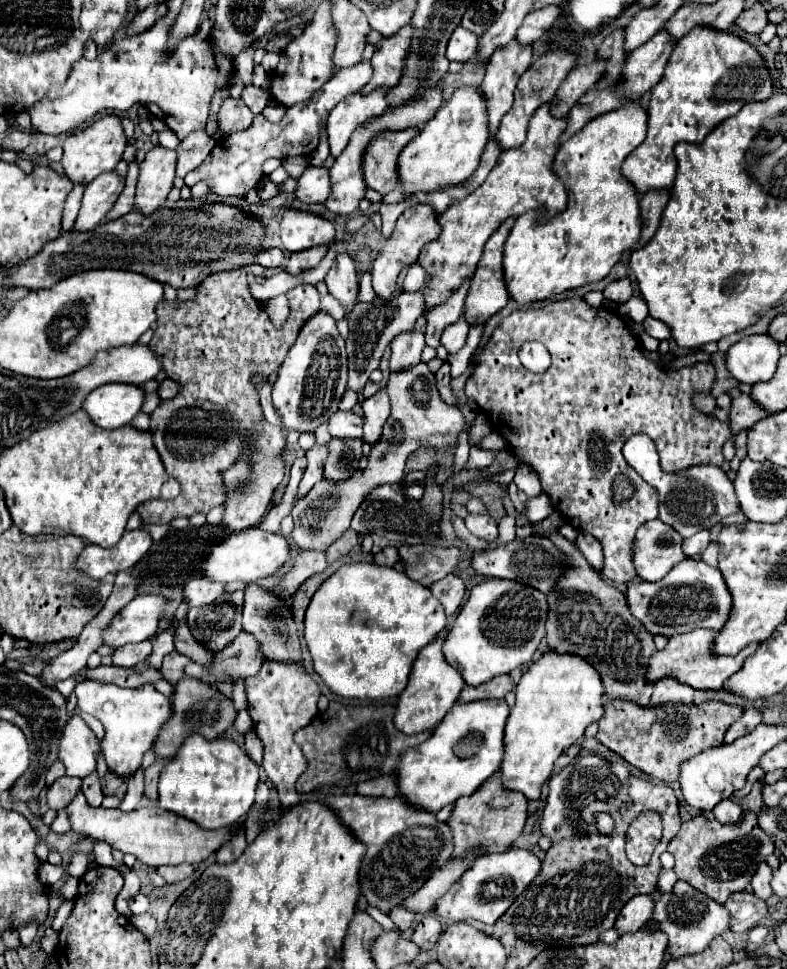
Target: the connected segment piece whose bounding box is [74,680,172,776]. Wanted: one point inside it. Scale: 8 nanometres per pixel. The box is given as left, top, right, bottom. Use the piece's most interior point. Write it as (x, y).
(133, 717)

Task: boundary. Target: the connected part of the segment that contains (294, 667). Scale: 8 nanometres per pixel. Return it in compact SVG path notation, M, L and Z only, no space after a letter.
M266 661L256 676L246 678L248 712L254 720L254 730L264 744L264 770L274 782L282 806L294 806L300 802L294 784L306 768L306 758L294 742L294 732L308 726L318 714L320 686L310 678L310 674L298 664L290 662Z

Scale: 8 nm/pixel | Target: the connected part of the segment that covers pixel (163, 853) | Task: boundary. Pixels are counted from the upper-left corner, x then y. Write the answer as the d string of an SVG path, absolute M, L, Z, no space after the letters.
M80 792L68 806L68 820L72 826L72 832L78 836L86 836L92 840L108 842L112 848L134 854L142 864L150 868L166 866L166 864L200 864L204 858L208 858L212 852L216 852L224 840L230 836L230 828L220 830L206 830L198 824L180 818L172 812L160 810L158 806L152 808L138 808L132 812L122 812L120 808L94 808L86 802L84 794Z

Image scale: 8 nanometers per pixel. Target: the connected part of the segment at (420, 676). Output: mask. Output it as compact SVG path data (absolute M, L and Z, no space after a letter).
M440 634L438 638L434 638L430 644L426 644L420 650L420 654L412 666L412 672L410 672L410 682L404 688L404 692L400 694L400 700L396 704L394 724L404 734L418 734L422 730L438 726L442 722L442 718L446 716L446 712L458 700L460 690L466 686L460 670L452 670L452 666L448 666L448 662L444 662L444 652L442 652L444 638L446 636Z

